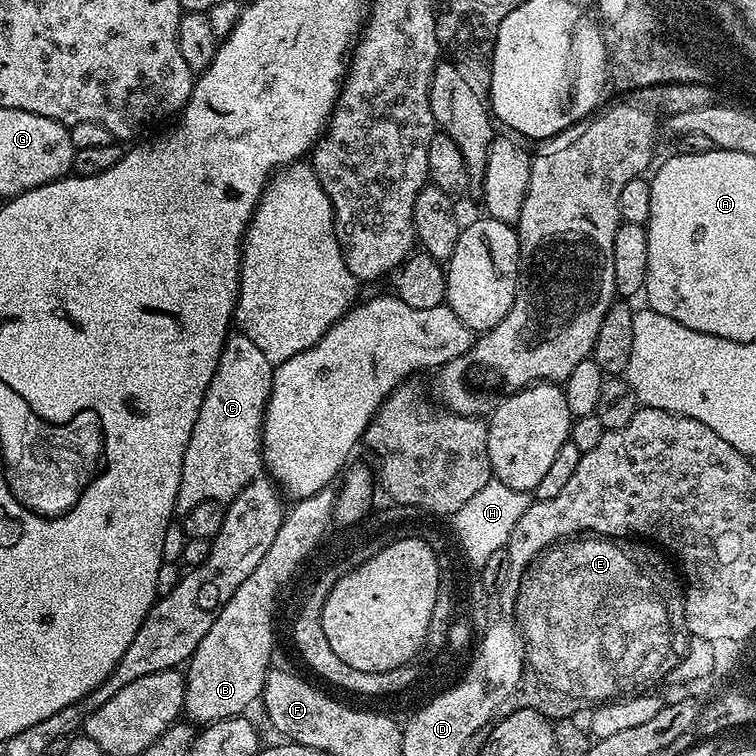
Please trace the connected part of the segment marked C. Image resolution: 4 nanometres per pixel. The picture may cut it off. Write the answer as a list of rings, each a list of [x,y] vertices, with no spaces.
[[[239,334],[224,342],[214,378],[202,398],[186,454],[182,458],[182,482],[178,482],[176,512],[194,510],[201,502],[233,500],[244,487],[261,475],[260,430],[264,426],[264,407],[272,389],[273,365],[250,342]]]

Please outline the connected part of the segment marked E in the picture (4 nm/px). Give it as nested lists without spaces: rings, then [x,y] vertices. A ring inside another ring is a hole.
[[[584,534],[579,538],[568,538],[563,542],[553,544],[526,570],[526,574],[522,578],[522,586],[518,586],[514,615],[516,615],[514,620],[518,625],[520,638],[524,641],[525,671],[528,673],[528,678],[532,678],[534,684],[538,684],[538,686],[534,686],[536,704],[542,708],[542,714],[551,720],[569,719],[582,709],[617,701],[639,693],[643,689],[640,687],[650,683],[663,668],[665,670],[675,668],[676,664],[686,655],[690,645],[690,633],[684,617],[682,580],[673,561],[659,547],[648,542],[637,542],[632,538],[619,540],[595,534]],[[648,596],[676,596],[676,600],[672,600],[672,604],[664,604],[664,608],[660,608],[660,604],[656,604],[656,608],[648,608]],[[652,612],[672,612],[672,616],[676,616],[676,620],[672,620],[672,624],[664,624],[664,616],[652,616]]]

